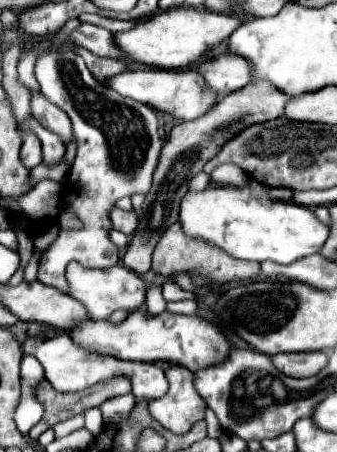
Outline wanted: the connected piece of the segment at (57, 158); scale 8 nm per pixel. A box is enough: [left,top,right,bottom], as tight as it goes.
[20,120,66,166]

